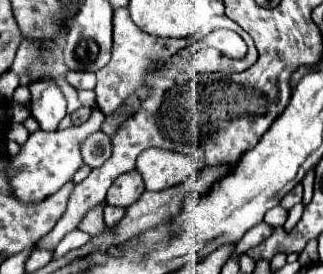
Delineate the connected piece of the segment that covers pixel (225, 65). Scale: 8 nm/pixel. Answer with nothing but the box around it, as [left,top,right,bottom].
[193,17,257,73]

